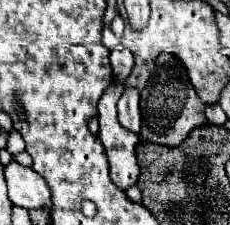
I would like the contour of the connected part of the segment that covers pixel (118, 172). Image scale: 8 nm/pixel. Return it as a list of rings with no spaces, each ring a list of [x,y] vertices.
[[[114,82],[98,102],[98,120],[100,132],[98,138],[104,144],[108,162],[110,162],[110,178],[112,182],[126,190],[138,182],[140,164],[136,160],[136,144],[140,142],[138,134],[128,132],[120,126],[116,118],[116,102],[120,100],[124,86]]]

